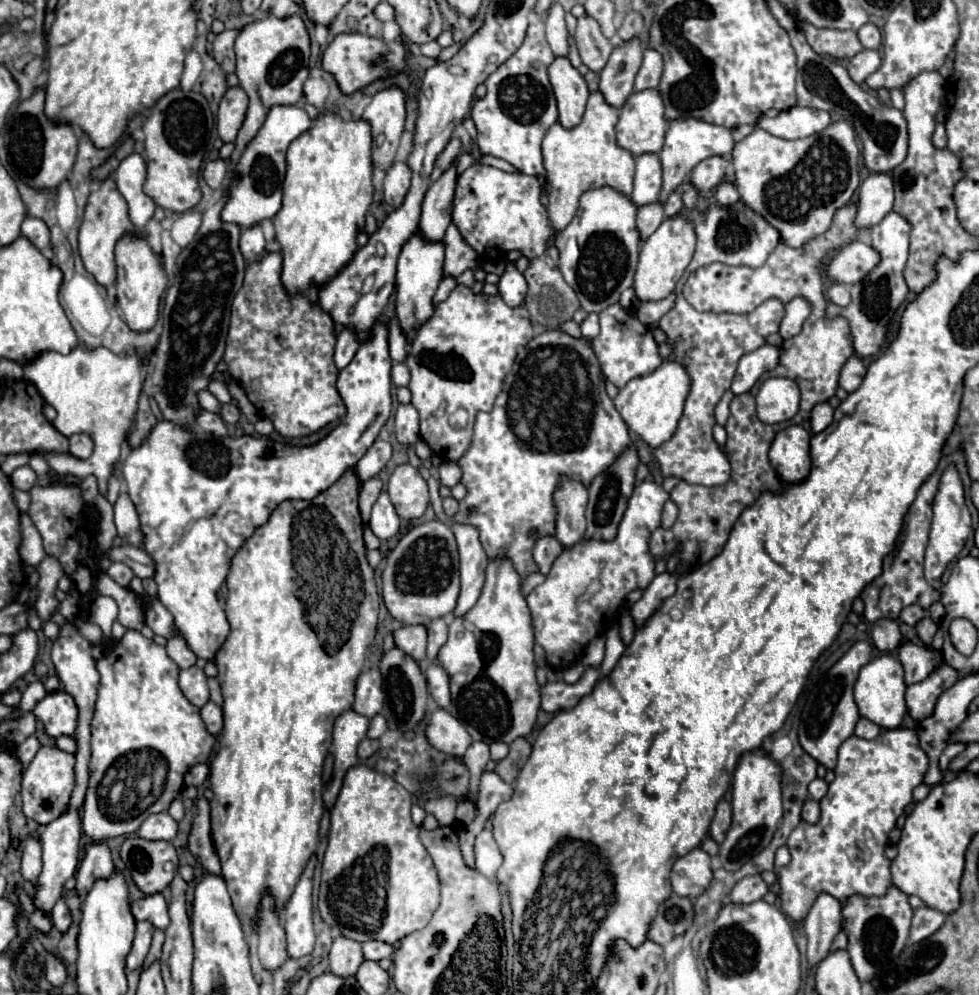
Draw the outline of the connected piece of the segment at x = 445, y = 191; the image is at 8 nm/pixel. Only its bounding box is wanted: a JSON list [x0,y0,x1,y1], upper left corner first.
[420,166,456,242]

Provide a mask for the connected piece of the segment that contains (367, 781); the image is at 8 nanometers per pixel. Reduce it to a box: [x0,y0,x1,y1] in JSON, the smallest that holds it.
[318,764,440,944]

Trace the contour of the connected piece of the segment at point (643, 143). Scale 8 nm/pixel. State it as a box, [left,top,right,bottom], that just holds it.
[616,90,668,158]

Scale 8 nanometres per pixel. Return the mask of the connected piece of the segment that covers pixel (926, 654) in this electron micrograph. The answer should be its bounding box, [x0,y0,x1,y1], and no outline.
[898,642,938,684]

